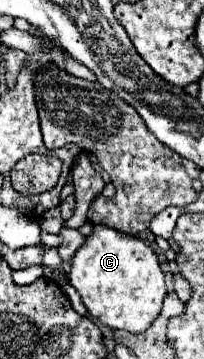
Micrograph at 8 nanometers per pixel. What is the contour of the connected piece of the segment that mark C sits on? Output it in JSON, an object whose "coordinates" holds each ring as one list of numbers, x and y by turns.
{"coordinates":[[94,227,86,243,72,257,70,283,82,297,88,313,110,329,140,333,162,309,166,297,164,273,154,249,136,235,122,235,112,227]]}

